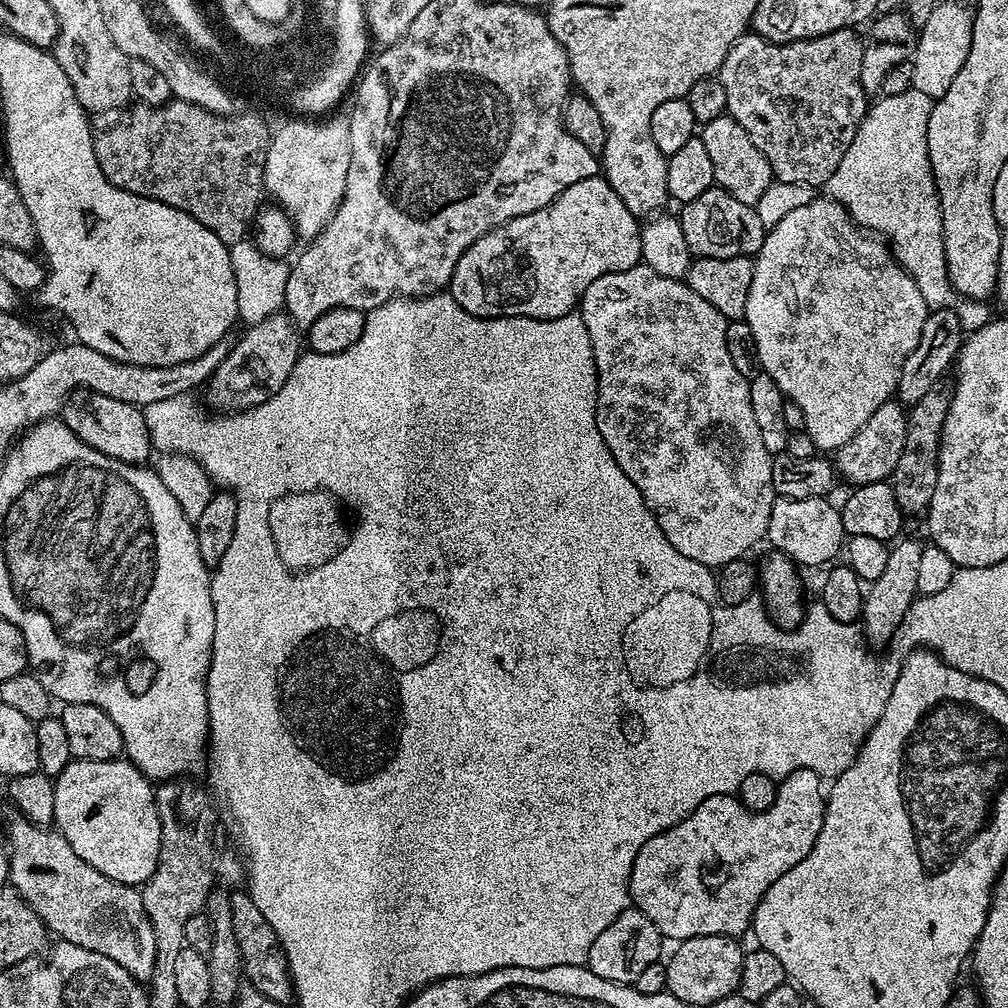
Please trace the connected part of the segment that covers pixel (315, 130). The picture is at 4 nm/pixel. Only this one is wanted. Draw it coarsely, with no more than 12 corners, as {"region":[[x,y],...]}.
{"region":[[348,116],[271,133],[264,191],[319,236],[350,174]]}

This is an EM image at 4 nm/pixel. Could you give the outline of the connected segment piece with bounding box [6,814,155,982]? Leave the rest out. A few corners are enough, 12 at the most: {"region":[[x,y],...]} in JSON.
{"region":[[6,829],[11,887],[53,937],[148,982],[141,889],[59,831]]}

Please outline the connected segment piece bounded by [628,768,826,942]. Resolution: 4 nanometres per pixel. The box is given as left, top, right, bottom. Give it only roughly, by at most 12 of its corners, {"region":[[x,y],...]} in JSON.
{"region":[[814,770],[774,806],[706,798],[636,851],[631,903],[672,942],[743,937],[810,854]]}

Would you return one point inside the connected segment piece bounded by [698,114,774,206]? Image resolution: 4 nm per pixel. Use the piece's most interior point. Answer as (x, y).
(739, 167)

